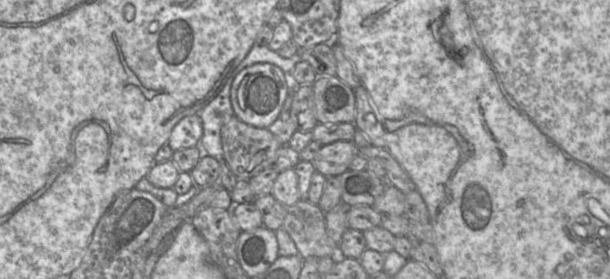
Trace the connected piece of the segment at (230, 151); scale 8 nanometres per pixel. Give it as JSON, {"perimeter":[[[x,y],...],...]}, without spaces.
{"perimeter":[[[235,115],[225,119],[221,128],[223,159],[238,180],[249,180],[273,166],[277,150],[282,146],[268,128],[258,128],[242,122]]]}

